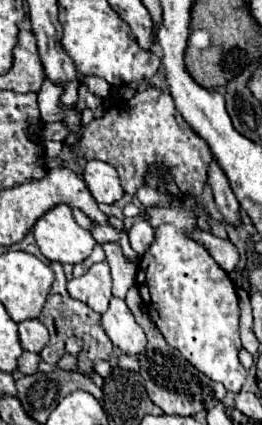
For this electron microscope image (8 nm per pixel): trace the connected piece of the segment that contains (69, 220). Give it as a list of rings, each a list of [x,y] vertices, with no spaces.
[[[65,204],[51,208],[39,218],[33,234],[43,256],[61,264],[81,264],[97,246],[93,234],[75,222],[71,208]]]

